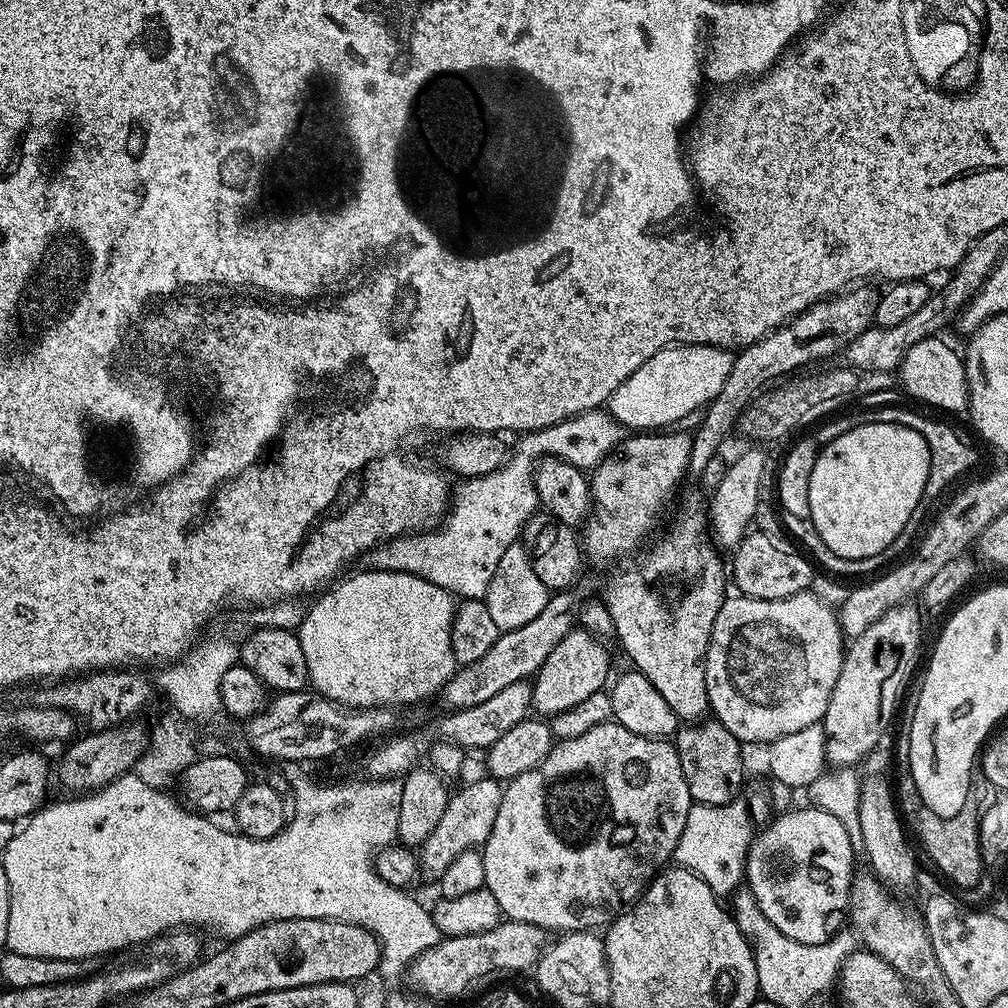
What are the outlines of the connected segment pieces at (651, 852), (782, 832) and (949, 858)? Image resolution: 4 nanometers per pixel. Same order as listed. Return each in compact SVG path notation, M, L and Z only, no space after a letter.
M615 722L594 726L594 730L578 734L578 738L556 740L550 754L546 754L546 758L542 758L542 762L536 768L531 768L526 774L507 781L503 790L502 806L498 806L498 818L494 818L494 830L490 830L490 838L482 845L486 866L484 887L490 890L490 894L494 894L501 913L507 919L533 924L543 928L548 934L599 929L599 924L611 924L621 912L635 904L644 893L644 889L672 860L672 852L678 846L682 826L686 826L686 814L690 814L693 805L690 786L686 786L686 774L682 774L682 762L678 762L675 743L664 738L634 734L634 730L626 730L626 726Z
M815 806L807 807L784 812L781 816L779 813L753 835L744 874L746 887L758 902L758 910L762 910L762 914L766 914L766 918L770 918L770 922L774 922L774 926L786 934L786 938L794 938L794 942L817 944L826 942L845 927L852 898L854 845L850 842L850 834L846 834L846 826L842 826L834 814L826 814L826 810Z
M982 774L977 775L970 782L970 790L966 790L966 802L962 806L962 810L958 810L958 814L954 814L950 818L942 818L942 814L934 814L933 812L924 810L920 812L918 816L918 819L920 819L920 844L924 847L925 854L932 859L933 866L936 867L950 883L957 884L957 889L960 890L978 886L978 882L986 874L986 867L983 864L982 854L979 850L979 822L982 809L989 799L988 792L990 796L990 785L987 778Z

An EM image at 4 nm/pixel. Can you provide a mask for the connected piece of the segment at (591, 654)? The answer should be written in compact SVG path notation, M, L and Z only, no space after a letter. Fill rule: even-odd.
M576 626L566 634L566 638L562 638L562 642L558 642L558 646L554 646L554 650L550 650L550 658L542 662L531 681L531 711L537 717L551 718L562 710L570 710L570 706L578 706L578 702L590 698L590 694L601 691L609 683L608 671L612 668L612 660L603 644L601 639Z

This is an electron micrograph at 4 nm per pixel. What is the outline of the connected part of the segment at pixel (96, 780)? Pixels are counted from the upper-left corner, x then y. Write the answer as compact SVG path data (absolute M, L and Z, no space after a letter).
M129 722L120 724L116 728L102 729L100 731L89 731L86 736L73 739L67 745L68 748L60 756L60 761L54 764L51 769L50 776L56 784L61 788L64 794L87 794L97 792L100 788L105 788L111 780L117 780L119 776L131 773L136 764L136 760L149 748L149 729L143 728L139 722Z

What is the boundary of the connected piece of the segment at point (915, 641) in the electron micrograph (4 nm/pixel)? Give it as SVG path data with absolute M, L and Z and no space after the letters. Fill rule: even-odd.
M905 602L890 609L847 645L842 670L838 682L834 682L834 694L830 694L822 721L829 765L836 768L859 765L877 751L876 743L883 738L888 723L891 720L893 723L898 712L896 699L901 699L902 689L913 679L912 671L920 656L920 616L912 606Z

